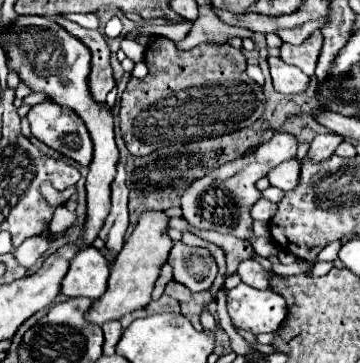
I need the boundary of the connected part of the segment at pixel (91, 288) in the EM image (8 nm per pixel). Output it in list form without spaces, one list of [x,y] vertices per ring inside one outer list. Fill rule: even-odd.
[[[89,246],[71,260],[69,272],[61,282],[61,292],[69,298],[85,296],[97,300],[105,292],[107,278],[109,278],[107,260],[95,246]]]

